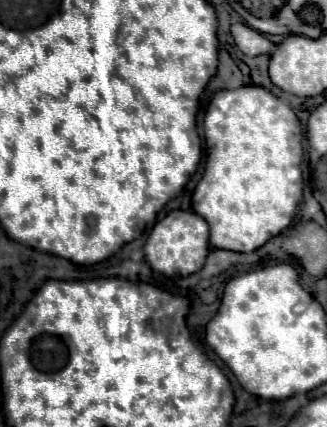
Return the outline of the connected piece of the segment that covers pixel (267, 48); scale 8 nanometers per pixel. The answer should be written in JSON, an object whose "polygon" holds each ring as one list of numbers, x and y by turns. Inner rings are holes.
{"polygon":[[234,23,232,25,232,37,236,47,250,57,262,55,262,53,272,53,276,49,276,45,272,41,268,41,262,33,254,31,252,27,244,25,244,23]]}

